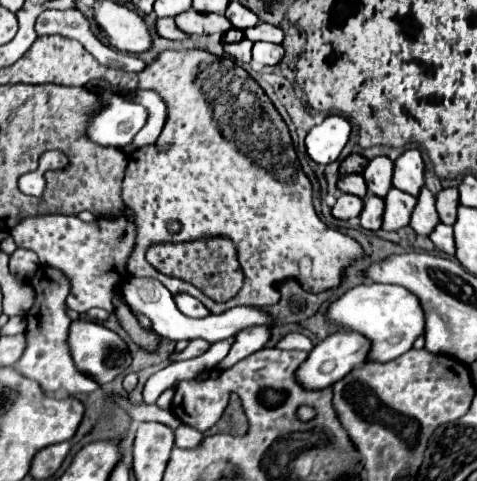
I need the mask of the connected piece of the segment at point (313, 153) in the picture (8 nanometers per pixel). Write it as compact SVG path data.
M342 116L324 118L306 136L306 148L310 158L324 166L334 162L346 146L350 130L350 122Z

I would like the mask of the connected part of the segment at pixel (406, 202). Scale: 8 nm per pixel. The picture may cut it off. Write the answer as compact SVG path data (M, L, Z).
M392 188L390 194L384 198L384 202L386 202L384 224L382 224L384 230L396 232L396 230L410 224L410 214L412 214L412 210L416 206L414 196L406 194L406 192L400 192L398 188Z

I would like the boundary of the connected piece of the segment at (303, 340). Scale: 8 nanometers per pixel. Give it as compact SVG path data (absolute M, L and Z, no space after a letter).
M288 334L288 336L284 336L278 344L276 344L276 348L280 348L280 350L312 350L314 348L314 344L312 344L312 340L310 338L306 338L304 334Z

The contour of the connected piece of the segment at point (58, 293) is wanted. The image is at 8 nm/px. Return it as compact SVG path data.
M40 268L32 278L32 286L36 290L36 302L32 306L32 318L28 318L28 346L16 368L26 374L26 378L34 378L36 382L40 382L46 392L62 388L70 394L94 392L98 384L90 376L78 372L74 360L70 358L70 348L66 346L66 330L70 326L70 318L66 314L66 296L70 294L68 280L60 270Z

